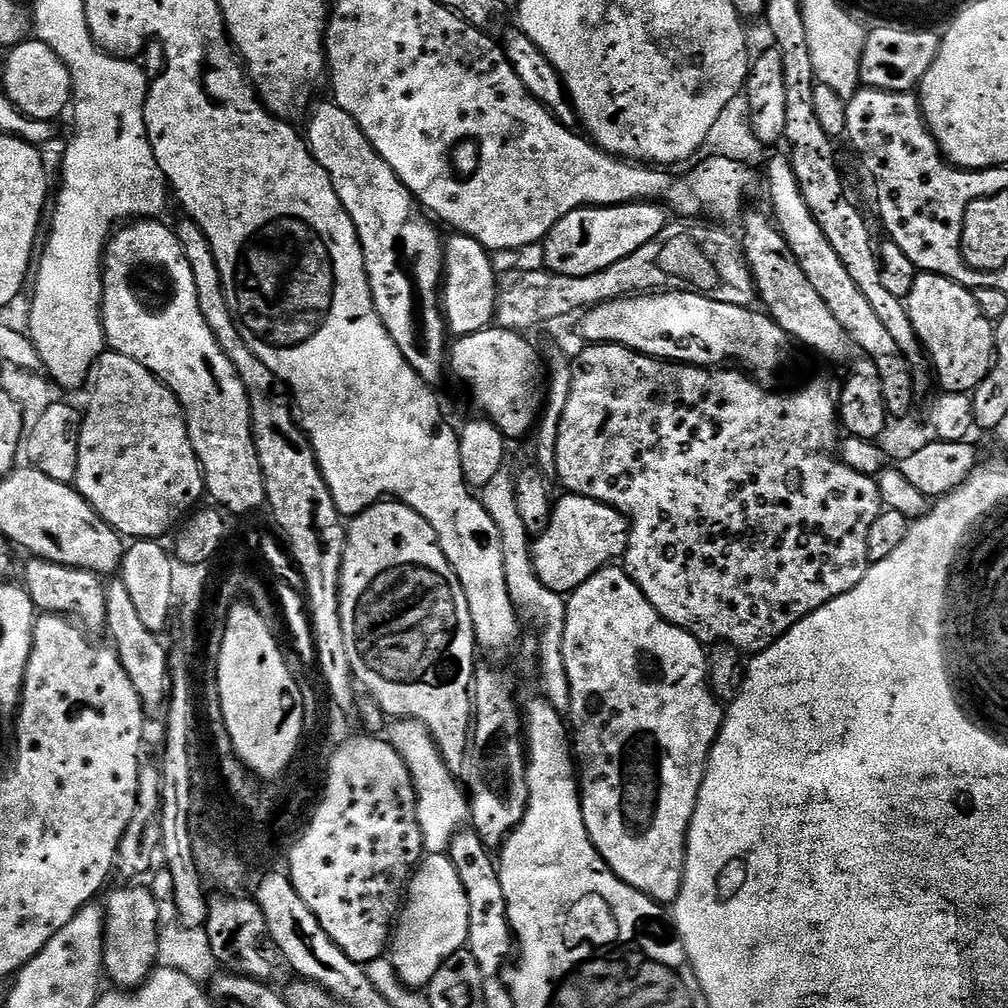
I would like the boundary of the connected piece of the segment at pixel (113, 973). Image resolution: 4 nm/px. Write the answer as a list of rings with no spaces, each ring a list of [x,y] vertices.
[[[151,887],[116,888],[107,893],[104,909],[104,971],[107,979],[112,979],[117,989],[135,990],[152,975],[157,967],[159,938],[162,929],[160,903],[154,898]]]

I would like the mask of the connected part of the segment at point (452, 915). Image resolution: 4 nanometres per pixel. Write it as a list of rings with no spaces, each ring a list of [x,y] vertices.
[[[447,853],[425,855],[409,881],[393,931],[390,959],[400,980],[417,990],[427,987],[442,962],[467,945],[468,934],[469,902],[452,860]]]

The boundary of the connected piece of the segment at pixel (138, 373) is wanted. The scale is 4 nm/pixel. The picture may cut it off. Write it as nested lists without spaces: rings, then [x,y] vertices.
[[[105,350],[96,360],[91,384],[92,401],[88,404],[88,412],[86,408],[83,413],[80,425],[78,474],[74,487],[80,497],[121,537],[132,540],[164,538],[206,496],[204,471],[190,442],[184,407],[153,372],[146,370],[146,366],[134,362],[134,358],[126,358],[126,354],[111,350]]]

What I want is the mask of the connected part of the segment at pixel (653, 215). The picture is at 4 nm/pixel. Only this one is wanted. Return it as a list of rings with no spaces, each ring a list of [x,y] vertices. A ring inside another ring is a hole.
[[[641,202],[609,208],[579,208],[562,222],[555,224],[542,241],[543,267],[553,276],[585,276],[598,274],[622,258],[630,258],[634,250],[642,250],[646,242],[658,238],[670,223],[670,216],[659,203]]]

